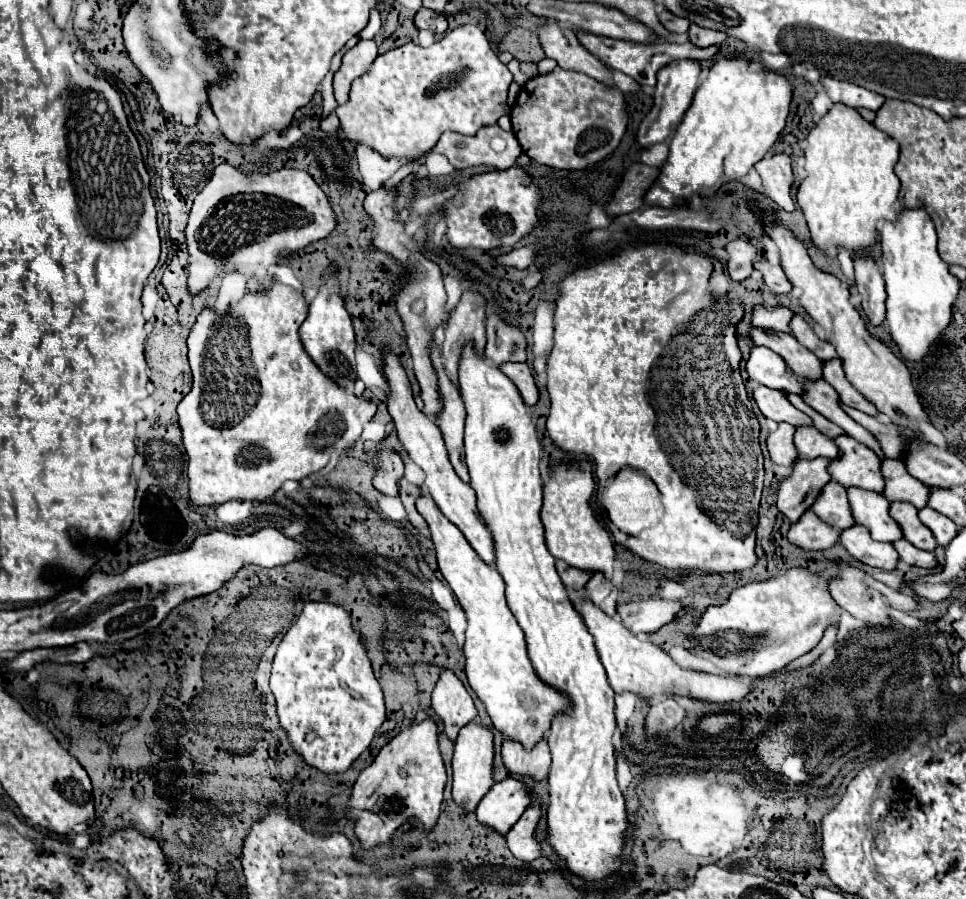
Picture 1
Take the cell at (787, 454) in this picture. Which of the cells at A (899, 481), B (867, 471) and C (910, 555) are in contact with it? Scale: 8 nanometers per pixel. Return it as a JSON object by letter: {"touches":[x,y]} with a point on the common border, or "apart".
{"A":"apart","B":"apart","C":"apart"}

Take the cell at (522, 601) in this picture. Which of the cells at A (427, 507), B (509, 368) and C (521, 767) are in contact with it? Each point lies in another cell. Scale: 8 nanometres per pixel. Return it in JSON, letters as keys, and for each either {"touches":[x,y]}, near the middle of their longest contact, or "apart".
{"A":{"touches":[527,651]},"B":{"touches":[515,387]},"C":{"touches":[551,758]}}

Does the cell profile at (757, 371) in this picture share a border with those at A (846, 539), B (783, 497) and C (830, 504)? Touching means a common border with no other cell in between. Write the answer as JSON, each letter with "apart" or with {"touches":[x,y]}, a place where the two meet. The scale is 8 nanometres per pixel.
{"A":"apart","B":"apart","C":"apart"}

